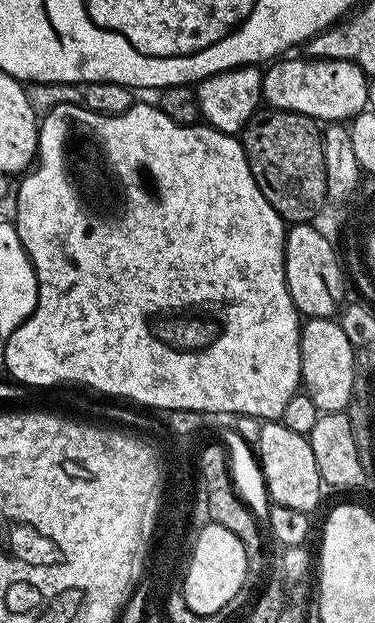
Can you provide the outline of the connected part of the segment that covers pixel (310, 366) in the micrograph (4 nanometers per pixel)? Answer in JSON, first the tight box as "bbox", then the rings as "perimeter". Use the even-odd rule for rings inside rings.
{"bbox":[299,317,357,413],"perimeter":[[[313,317],[302,322],[299,331],[301,347],[302,392],[317,403],[320,413],[344,412],[355,394],[354,365],[357,349],[342,331],[338,320]]]}

